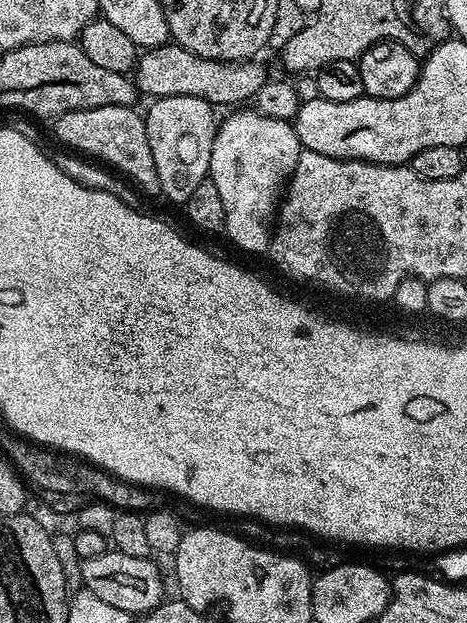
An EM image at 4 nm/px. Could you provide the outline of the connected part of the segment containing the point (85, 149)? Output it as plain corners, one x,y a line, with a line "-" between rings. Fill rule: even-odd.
126,105
125,107
89,107
85,111
69,111
54,118
55,137
61,144
76,149
76,154
86,155
110,167
116,174
126,178
132,186
142,190
144,194
147,192
155,195
159,193
157,167
153,164
153,151
149,151
149,135
144,114
140,110
138,113
137,110
138,108

